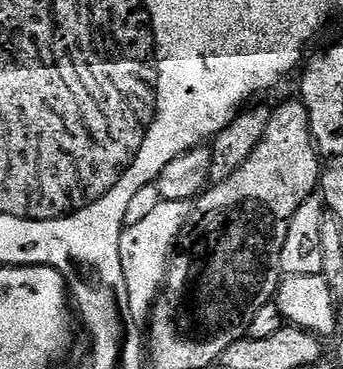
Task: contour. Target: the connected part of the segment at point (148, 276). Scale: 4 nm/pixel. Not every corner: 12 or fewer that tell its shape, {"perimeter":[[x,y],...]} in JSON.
{"perimeter":[[158,202],[121,234],[132,320],[150,318],[190,202]]}

